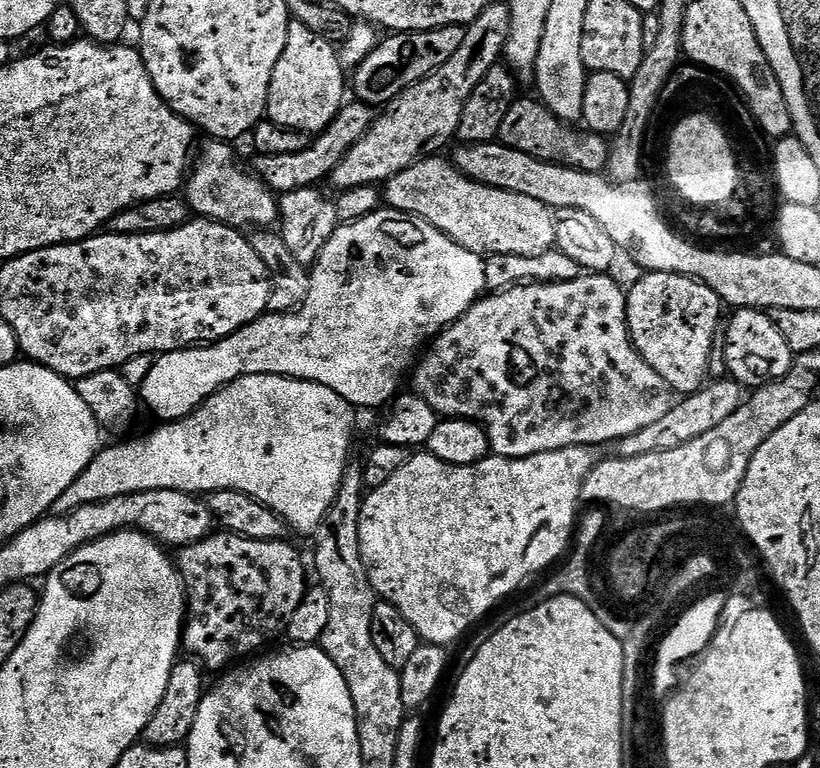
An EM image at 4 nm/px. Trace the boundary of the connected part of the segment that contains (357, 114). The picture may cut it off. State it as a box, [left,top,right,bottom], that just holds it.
[254,102,374,194]

